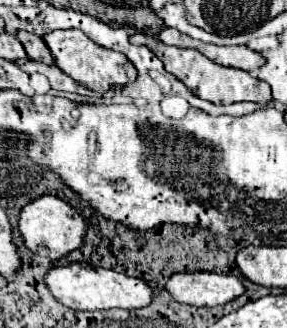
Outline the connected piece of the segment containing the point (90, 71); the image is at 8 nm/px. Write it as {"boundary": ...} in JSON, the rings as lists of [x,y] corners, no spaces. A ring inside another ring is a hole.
{"boundary":[[[57,29],[57,31],[43,35],[43,41],[47,43],[47,47],[55,59],[55,65],[63,73],[73,77],[77,83],[81,83],[93,91],[103,93],[103,91],[111,89],[113,85],[127,85],[127,83],[135,81],[135,67],[123,53],[117,53],[117,51],[111,51],[111,49],[105,49],[105,47],[93,43],[81,29]]]}

